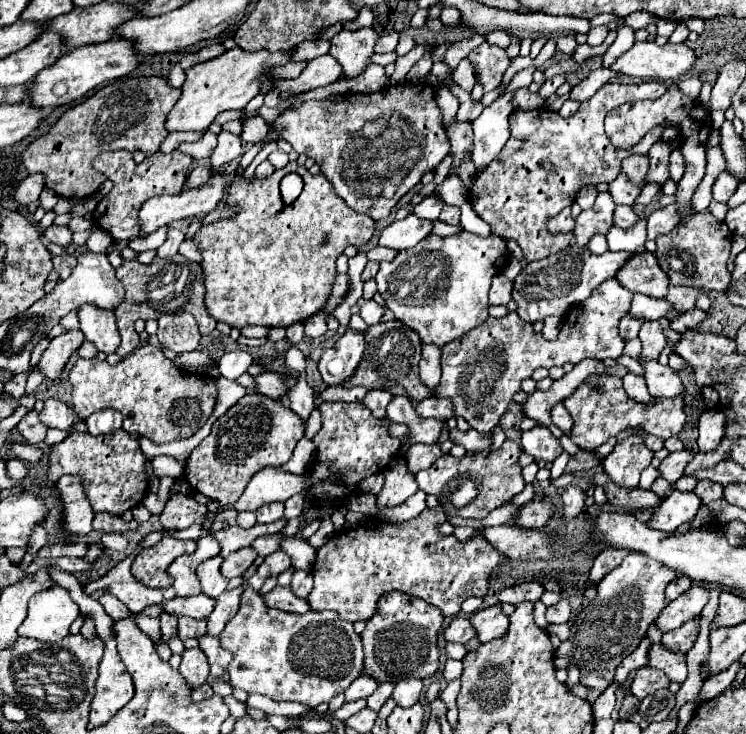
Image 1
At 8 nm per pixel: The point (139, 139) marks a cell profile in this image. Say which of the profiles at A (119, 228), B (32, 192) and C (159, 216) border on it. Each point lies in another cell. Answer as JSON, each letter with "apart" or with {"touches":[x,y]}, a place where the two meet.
{"A":{"touches":[105,151]},"B":{"touches":[40,173]},"C":"apart"}

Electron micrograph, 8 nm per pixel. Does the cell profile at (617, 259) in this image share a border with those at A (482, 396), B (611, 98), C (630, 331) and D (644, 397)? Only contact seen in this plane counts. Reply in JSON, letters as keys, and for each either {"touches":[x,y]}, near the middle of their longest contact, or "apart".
{"A":{"touches":[589,295]},"B":{"touches":[549,255]},"C":"apart","D":"apart"}

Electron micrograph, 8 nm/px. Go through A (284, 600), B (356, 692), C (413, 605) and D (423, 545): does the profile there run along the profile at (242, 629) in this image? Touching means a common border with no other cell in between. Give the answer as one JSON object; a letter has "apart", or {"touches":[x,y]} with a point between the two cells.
{"A":{"touches":[282,610]},"B":{"touches":[351,683]},"C":{"touches":[362,651]},"D":{"touches":[335,612]}}

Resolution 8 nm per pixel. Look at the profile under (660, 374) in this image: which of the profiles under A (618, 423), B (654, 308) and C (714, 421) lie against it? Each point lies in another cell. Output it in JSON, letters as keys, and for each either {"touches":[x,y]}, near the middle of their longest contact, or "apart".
{"A":{"touches":[669,397]},"B":"apart","C":"apart"}

